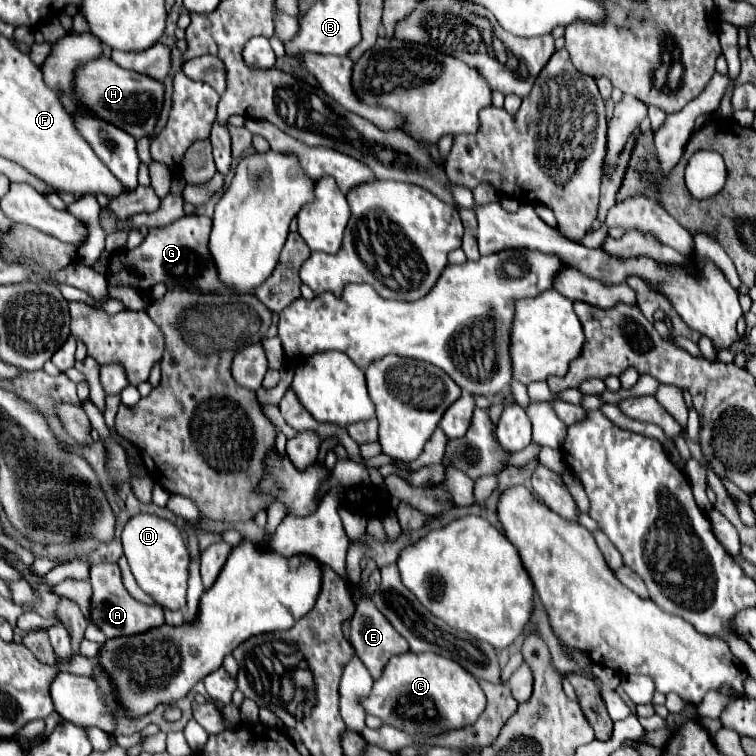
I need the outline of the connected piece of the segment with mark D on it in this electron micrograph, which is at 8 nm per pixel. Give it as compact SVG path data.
M138 514L128 520L122 532L124 554L132 568L138 586L150 594L156 604L168 610L186 610L186 590L188 590L188 566L190 554L182 538L180 528L156 514Z

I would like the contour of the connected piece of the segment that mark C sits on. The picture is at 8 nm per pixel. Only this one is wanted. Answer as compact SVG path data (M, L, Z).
M406 652L406 654L392 656L388 660L382 676L374 682L372 694L364 700L364 708L366 708L366 714L378 716L382 724L394 726L412 738L430 740L430 738L438 738L440 734L446 734L448 730L460 730L476 722L476 718L486 708L486 696L478 680L472 674L468 674L468 670L464 670L460 664L450 662L448 658L432 654L432 652L420 652L420 654Z

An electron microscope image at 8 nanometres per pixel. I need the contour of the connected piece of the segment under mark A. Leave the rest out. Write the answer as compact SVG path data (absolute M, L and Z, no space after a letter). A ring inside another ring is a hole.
M94 564L90 568L90 584L92 584L92 598L90 598L90 620L110 638L116 636L132 636L144 632L152 626L160 626L164 622L164 610L160 606L148 606L138 602L128 594L122 584L120 566L118 564ZM96 612L96 618L94 618Z

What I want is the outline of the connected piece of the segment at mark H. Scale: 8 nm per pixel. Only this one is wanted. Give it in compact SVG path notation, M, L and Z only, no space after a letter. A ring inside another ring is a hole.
M98 58L84 64L76 78L76 100L88 106L94 114L100 114L104 120L114 122L122 130L128 130L136 140L142 136L152 136L158 122L158 114L164 106L164 84L126 68L120 68L112 58Z

